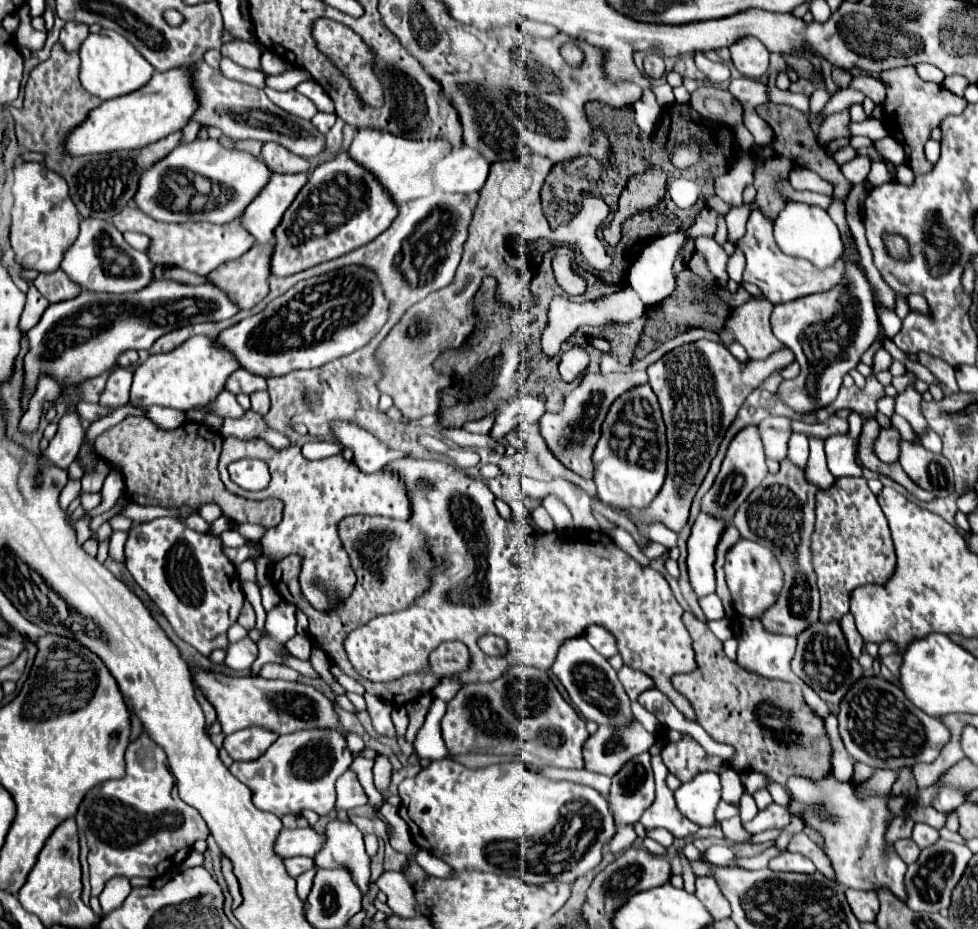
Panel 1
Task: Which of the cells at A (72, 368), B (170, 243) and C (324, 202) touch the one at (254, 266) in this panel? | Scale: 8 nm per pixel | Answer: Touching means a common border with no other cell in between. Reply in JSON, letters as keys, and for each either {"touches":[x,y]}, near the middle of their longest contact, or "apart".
{"A":{"touches":[224,291]},"B":{"touches":[229,261]},"C":{"touches":[270,261]}}

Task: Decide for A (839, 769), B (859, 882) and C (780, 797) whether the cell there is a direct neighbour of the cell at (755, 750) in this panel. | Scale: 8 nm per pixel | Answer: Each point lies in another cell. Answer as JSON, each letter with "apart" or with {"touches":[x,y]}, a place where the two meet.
{"A":{"touches":[830,745]},"B":{"touches":[806,777]},"C":{"touches":[775,780]}}

